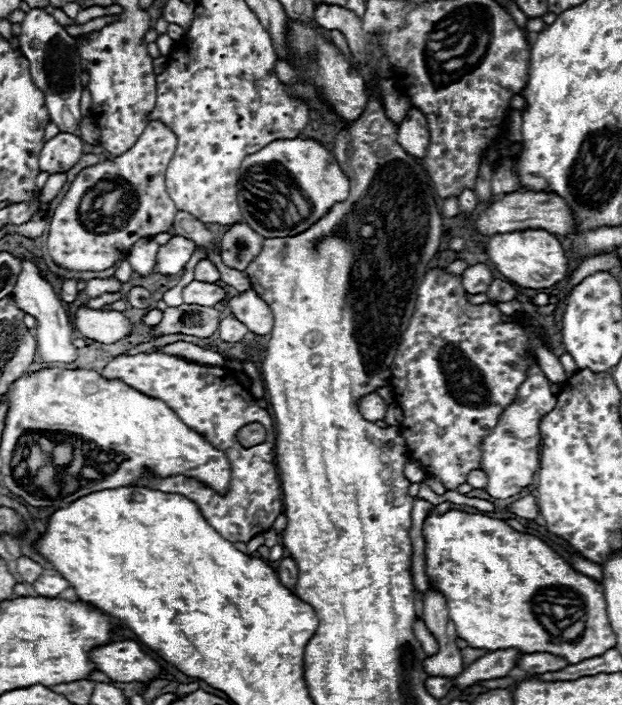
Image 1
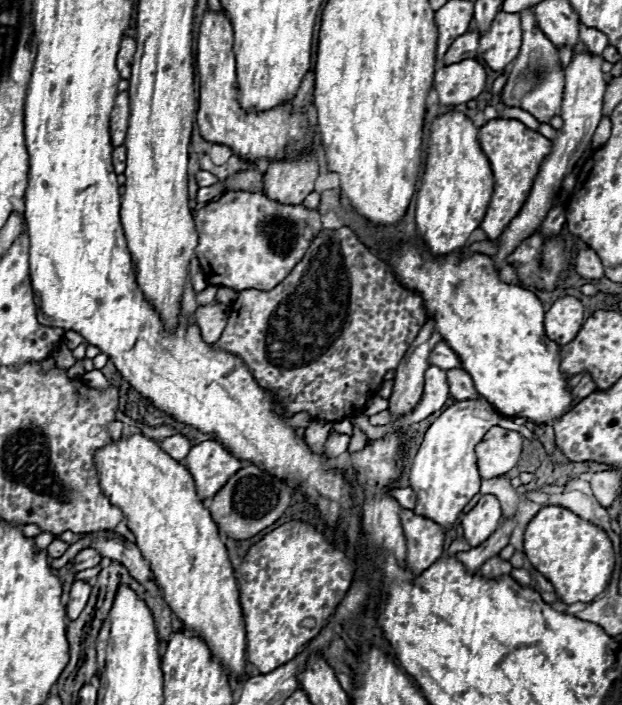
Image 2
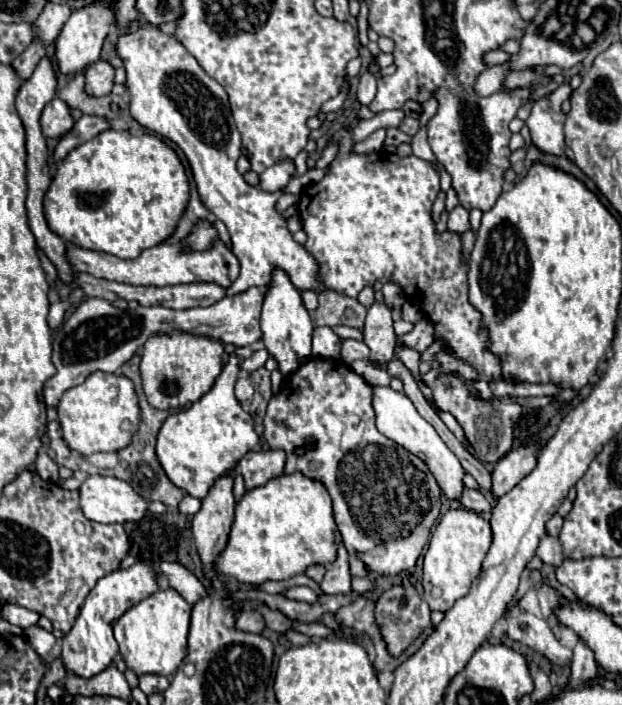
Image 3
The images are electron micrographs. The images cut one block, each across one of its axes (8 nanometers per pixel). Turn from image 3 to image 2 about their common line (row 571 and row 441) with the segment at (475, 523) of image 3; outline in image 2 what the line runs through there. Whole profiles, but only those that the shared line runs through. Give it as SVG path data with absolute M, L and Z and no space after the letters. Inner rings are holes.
M476 398L448 406L432 422L410 466L410 488L418 496L414 508L416 514L434 520L446 530L454 526L462 508L480 490L480 474L476 468L474 446L492 426L498 426L500 418L502 414L498 414L498 410L490 402L486 402L484 398Z

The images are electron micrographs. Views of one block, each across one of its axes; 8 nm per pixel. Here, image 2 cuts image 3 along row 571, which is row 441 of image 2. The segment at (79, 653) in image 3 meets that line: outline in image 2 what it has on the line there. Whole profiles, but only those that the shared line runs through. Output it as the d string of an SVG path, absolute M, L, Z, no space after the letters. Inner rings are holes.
M132 434L126 440L116 440L96 452L96 468L100 476L100 486L114 506L124 512L128 528L136 536L136 544L142 556L150 562L154 578L164 592L164 600L172 612L208 644L214 658L236 678L244 674L244 654L246 654L246 630L238 600L238 586L234 578L232 564L224 542L218 536L218 528L212 522L210 512L204 508L202 500L196 496L194 480L190 472L172 460L154 440Z

